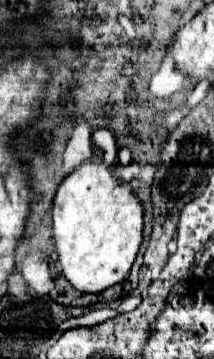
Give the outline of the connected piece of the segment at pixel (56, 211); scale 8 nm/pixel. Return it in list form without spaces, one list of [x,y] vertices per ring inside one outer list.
[[[92,154],[86,158],[74,172],[70,172],[64,182],[60,184],[56,198],[54,198],[54,208],[52,208],[52,218],[54,218],[54,242],[56,242],[56,252],[62,262],[62,274],[68,278],[68,282],[80,290],[80,292],[102,292],[114,284],[120,284],[126,280],[140,244],[144,240],[144,206],[138,200],[136,192],[132,186],[114,172],[110,164],[104,162],[100,154]]]

